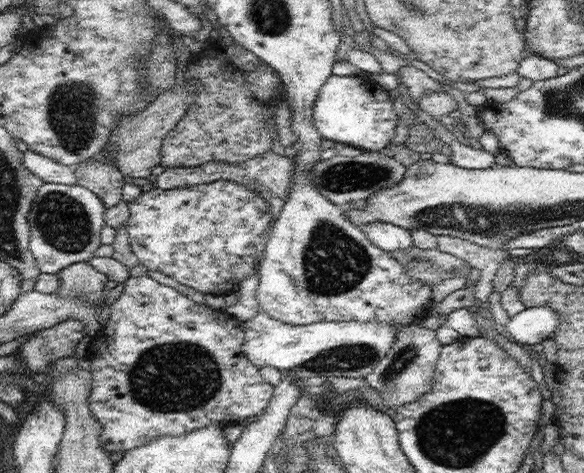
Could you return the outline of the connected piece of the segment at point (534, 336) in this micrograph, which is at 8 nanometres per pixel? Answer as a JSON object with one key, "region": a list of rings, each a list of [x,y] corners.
{"region":[[[548,305],[527,307],[506,323],[506,333],[517,343],[535,345],[555,335],[558,313]]]}

